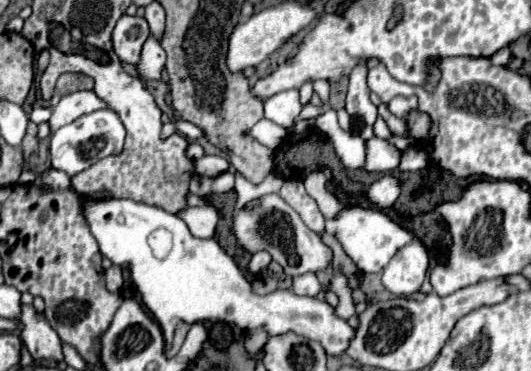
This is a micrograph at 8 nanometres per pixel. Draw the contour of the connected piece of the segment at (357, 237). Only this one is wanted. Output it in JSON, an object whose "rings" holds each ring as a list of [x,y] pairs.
{"rings":[[[352,207],[342,211],[334,219],[326,219],[326,231],[332,233],[348,253],[348,257],[356,263],[356,267],[362,273],[378,273],[382,271],[392,255],[404,247],[404,243],[412,241],[412,233],[402,229],[398,223],[394,223],[388,215],[384,215],[378,209],[362,209],[362,207]]]}

